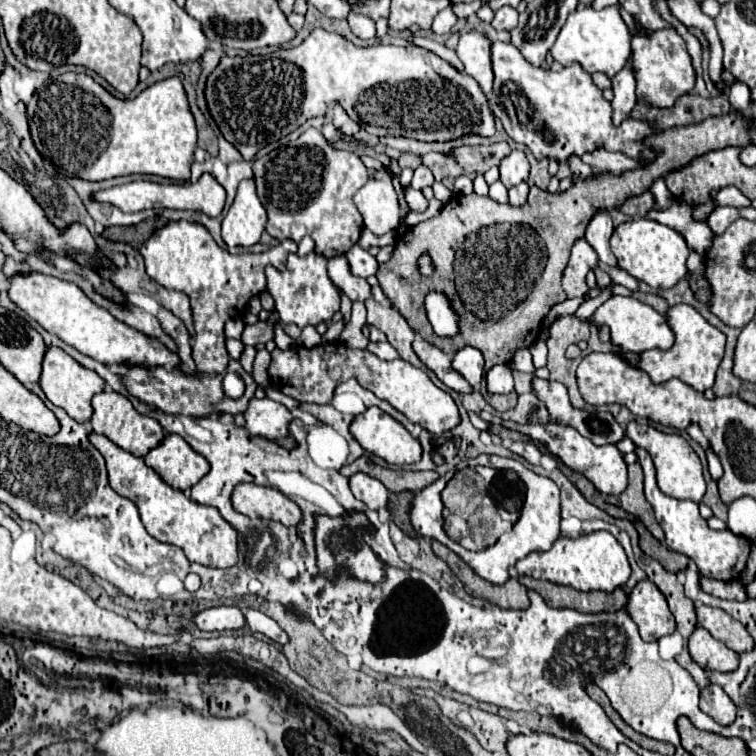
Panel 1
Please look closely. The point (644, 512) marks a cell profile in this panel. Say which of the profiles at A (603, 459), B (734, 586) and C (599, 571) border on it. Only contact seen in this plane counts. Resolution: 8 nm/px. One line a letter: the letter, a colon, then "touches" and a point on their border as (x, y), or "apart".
A: touches (624, 488)
B: apart
C: apart

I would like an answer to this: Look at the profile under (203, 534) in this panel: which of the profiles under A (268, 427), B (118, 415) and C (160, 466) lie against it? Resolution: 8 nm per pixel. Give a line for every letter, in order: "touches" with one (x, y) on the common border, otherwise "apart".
A: apart
B: touches (117, 445)
C: touches (162, 477)

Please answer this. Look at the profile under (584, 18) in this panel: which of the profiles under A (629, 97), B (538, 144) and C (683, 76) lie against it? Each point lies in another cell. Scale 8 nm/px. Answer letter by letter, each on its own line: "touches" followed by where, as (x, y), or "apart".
A: touches (619, 71)
B: touches (580, 65)
C: touches (631, 45)

